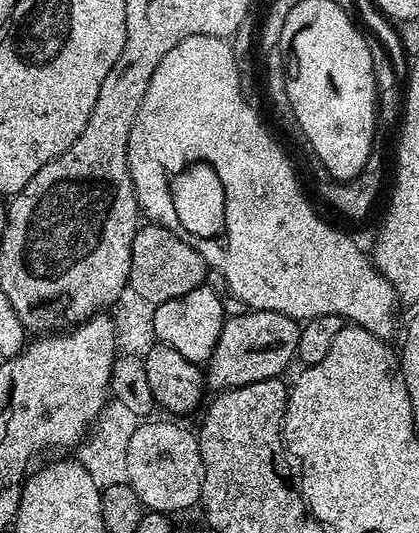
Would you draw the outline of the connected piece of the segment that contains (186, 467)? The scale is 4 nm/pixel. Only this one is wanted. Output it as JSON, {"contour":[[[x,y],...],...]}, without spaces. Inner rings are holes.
{"contour":[[[149,418],[138,423],[127,442],[127,480],[139,494],[141,503],[149,512],[174,514],[196,505],[201,499],[203,486],[203,462],[199,454],[197,432],[188,432],[184,423]],[[177,423],[177,424],[172,424]]]}

